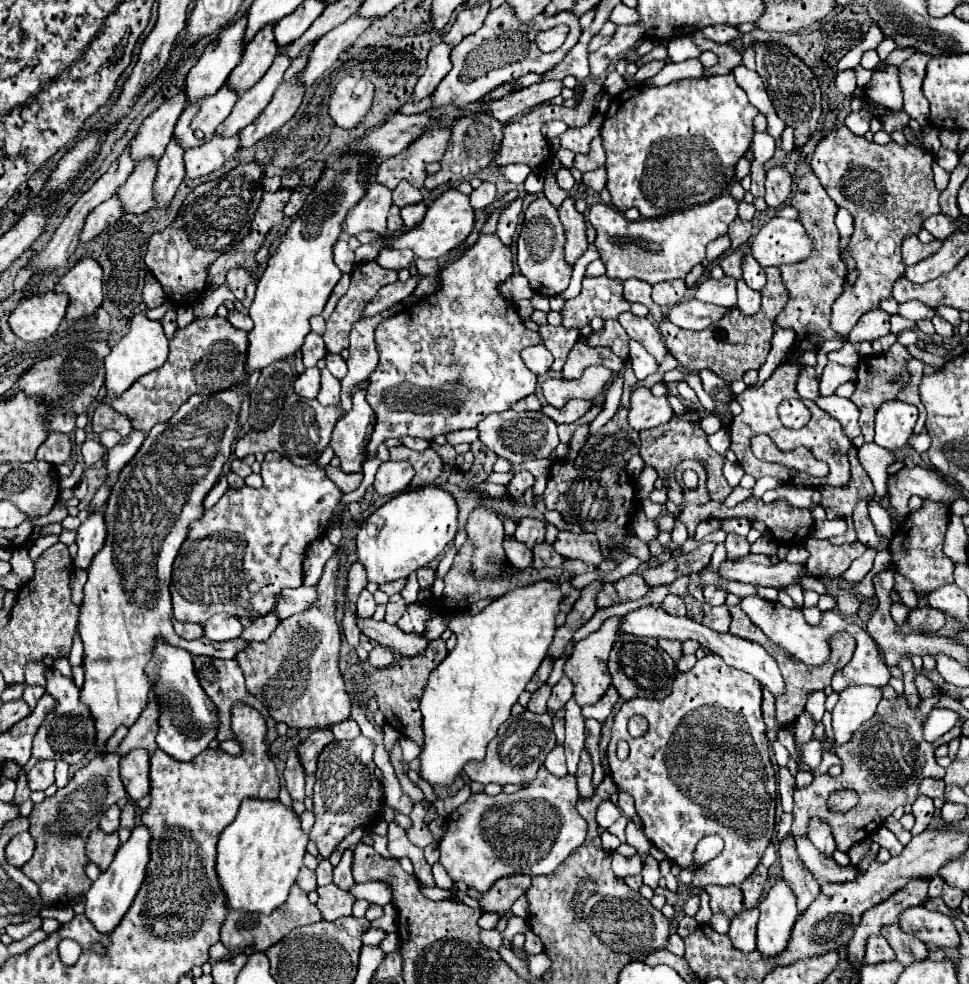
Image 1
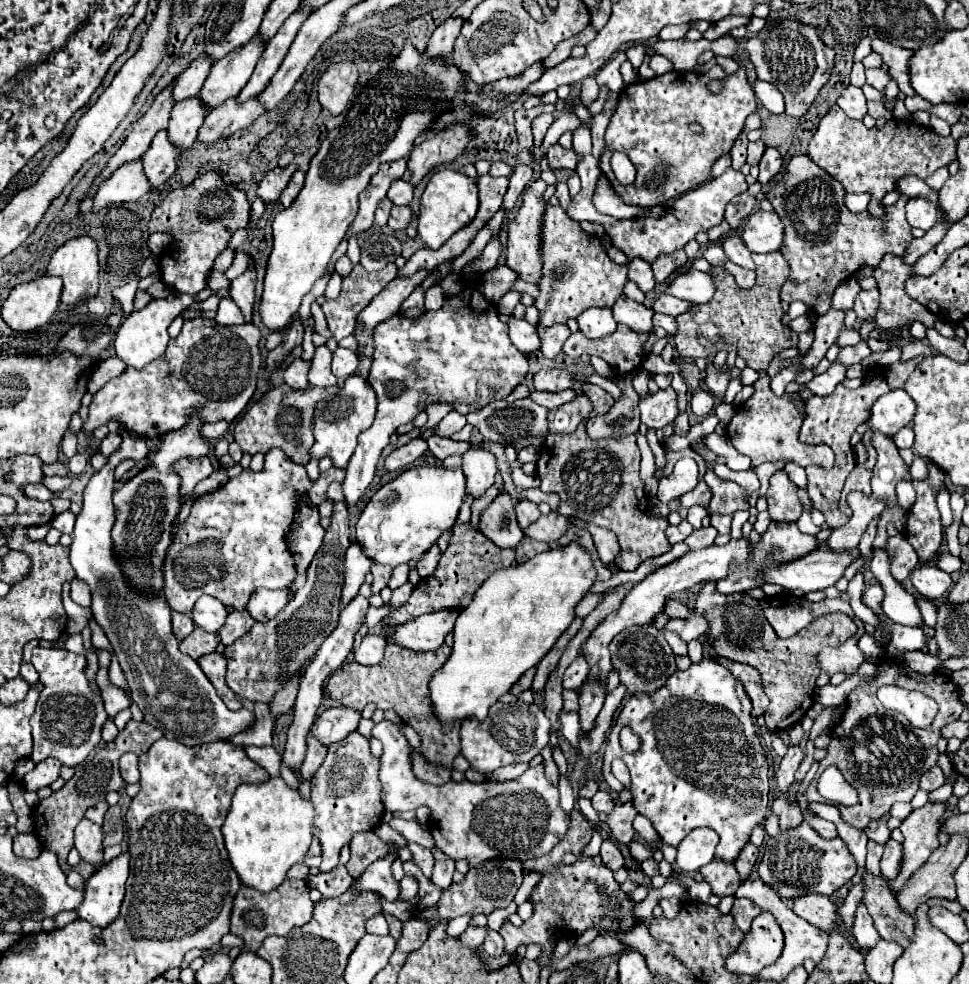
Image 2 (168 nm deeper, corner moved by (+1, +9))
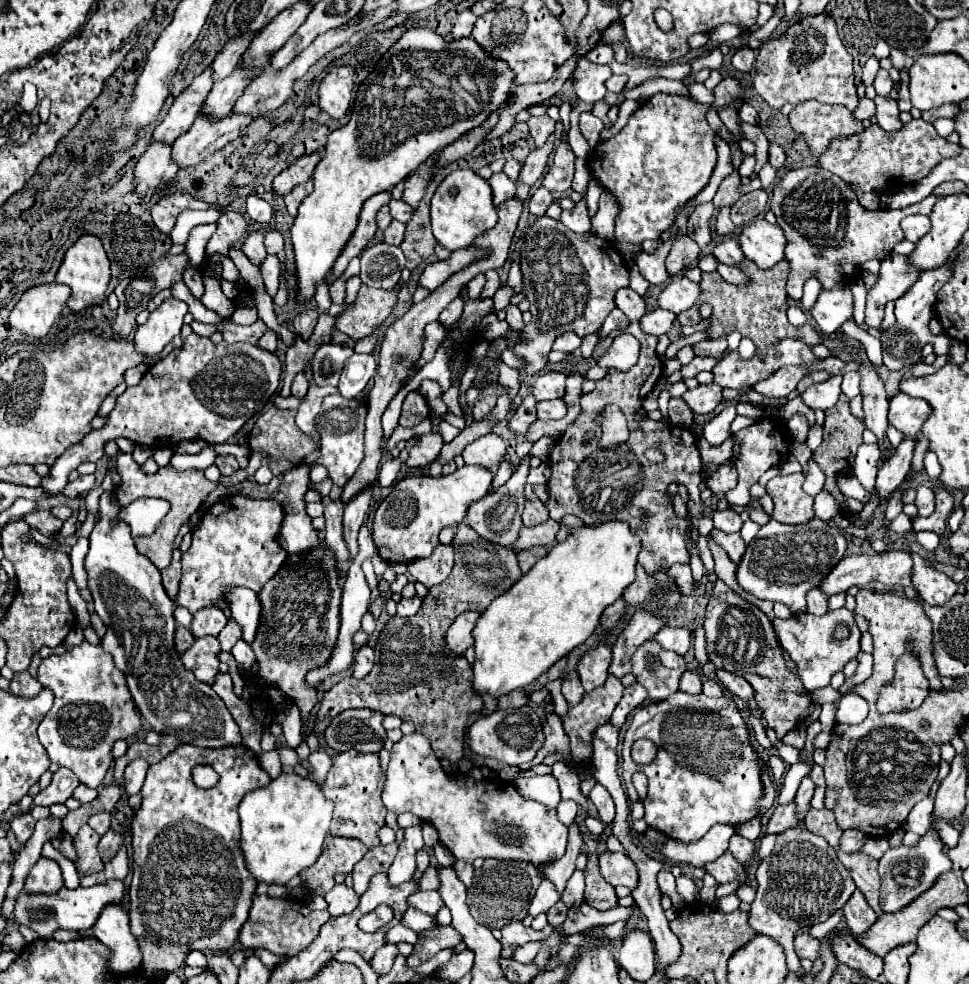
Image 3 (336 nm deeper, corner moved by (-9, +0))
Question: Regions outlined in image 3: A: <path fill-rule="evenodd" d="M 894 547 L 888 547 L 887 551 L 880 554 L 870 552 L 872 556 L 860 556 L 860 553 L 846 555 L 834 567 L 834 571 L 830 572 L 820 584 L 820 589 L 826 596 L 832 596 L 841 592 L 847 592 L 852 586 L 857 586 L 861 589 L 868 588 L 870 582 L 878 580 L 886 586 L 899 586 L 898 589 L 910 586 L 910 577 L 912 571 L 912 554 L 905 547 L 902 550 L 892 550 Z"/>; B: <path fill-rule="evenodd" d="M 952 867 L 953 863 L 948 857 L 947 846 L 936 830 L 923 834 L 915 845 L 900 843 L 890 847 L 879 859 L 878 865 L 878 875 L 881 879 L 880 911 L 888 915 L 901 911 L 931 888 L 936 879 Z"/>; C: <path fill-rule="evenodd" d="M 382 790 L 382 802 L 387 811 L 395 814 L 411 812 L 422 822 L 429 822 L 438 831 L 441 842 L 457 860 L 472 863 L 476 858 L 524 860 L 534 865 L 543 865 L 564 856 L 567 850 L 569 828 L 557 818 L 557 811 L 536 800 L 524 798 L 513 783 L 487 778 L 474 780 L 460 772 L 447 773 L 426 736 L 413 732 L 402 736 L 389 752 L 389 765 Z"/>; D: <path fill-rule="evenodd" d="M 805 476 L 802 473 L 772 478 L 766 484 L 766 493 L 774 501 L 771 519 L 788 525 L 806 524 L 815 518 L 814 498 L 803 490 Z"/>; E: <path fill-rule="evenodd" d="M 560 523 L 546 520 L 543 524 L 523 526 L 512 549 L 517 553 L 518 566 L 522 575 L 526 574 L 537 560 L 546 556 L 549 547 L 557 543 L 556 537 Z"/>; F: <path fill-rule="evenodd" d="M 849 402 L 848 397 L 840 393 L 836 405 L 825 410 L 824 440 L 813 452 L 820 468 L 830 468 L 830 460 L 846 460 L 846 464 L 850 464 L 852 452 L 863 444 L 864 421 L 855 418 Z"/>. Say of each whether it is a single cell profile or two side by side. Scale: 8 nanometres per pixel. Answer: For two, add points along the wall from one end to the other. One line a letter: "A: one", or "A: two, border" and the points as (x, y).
A: one
B: one
C: one
D: one
E: two, border (548, 547), (545, 545), (534, 545), (521, 549), (517, 553)
F: one

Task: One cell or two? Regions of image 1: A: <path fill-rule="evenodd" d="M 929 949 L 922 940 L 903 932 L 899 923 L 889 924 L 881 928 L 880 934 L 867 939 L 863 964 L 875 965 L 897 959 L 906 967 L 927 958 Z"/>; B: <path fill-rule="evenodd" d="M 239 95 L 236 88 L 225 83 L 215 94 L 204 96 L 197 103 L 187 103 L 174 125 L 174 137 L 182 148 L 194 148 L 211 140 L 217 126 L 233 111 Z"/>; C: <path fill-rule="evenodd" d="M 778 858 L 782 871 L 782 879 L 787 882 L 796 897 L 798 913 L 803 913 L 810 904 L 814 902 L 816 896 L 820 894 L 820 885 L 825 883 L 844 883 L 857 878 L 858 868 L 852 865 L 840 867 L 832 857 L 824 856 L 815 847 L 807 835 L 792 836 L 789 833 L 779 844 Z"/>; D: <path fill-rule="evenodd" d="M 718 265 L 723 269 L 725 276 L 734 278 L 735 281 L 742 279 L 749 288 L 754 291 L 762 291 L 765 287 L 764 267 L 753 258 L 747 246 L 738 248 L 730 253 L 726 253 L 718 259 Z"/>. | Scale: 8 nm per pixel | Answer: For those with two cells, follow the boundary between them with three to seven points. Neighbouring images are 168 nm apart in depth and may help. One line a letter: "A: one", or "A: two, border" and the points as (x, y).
A: two, border (879, 934), (886, 940), (895, 958)
B: one
C: two, border (792, 836), (796, 854), (820, 884)
D: two, border (748, 251), (740, 263), (742, 278)

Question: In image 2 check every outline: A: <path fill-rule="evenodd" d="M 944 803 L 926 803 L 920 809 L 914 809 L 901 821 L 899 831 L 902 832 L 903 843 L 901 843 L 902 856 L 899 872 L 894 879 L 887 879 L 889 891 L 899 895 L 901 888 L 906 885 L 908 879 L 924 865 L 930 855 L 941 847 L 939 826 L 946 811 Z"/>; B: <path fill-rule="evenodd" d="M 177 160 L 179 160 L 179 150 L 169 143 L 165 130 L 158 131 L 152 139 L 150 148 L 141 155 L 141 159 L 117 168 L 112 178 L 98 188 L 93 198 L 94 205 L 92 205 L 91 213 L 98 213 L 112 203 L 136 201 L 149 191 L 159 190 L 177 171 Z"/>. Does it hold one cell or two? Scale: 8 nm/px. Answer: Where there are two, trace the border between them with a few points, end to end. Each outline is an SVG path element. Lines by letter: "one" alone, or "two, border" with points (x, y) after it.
A: one
B: two, border (140, 159), (144, 177), (151, 190)

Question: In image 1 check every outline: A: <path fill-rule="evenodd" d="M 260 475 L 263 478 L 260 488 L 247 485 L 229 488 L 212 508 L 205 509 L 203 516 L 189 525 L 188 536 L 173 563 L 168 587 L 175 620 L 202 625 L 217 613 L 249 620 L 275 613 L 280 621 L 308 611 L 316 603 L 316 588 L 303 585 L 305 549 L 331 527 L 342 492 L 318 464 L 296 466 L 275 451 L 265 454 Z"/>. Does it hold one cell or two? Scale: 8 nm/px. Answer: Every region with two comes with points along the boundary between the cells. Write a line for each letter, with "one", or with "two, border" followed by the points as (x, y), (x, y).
A: two, border (302, 585), (286, 587), (275, 598), (271, 609), (272, 612)

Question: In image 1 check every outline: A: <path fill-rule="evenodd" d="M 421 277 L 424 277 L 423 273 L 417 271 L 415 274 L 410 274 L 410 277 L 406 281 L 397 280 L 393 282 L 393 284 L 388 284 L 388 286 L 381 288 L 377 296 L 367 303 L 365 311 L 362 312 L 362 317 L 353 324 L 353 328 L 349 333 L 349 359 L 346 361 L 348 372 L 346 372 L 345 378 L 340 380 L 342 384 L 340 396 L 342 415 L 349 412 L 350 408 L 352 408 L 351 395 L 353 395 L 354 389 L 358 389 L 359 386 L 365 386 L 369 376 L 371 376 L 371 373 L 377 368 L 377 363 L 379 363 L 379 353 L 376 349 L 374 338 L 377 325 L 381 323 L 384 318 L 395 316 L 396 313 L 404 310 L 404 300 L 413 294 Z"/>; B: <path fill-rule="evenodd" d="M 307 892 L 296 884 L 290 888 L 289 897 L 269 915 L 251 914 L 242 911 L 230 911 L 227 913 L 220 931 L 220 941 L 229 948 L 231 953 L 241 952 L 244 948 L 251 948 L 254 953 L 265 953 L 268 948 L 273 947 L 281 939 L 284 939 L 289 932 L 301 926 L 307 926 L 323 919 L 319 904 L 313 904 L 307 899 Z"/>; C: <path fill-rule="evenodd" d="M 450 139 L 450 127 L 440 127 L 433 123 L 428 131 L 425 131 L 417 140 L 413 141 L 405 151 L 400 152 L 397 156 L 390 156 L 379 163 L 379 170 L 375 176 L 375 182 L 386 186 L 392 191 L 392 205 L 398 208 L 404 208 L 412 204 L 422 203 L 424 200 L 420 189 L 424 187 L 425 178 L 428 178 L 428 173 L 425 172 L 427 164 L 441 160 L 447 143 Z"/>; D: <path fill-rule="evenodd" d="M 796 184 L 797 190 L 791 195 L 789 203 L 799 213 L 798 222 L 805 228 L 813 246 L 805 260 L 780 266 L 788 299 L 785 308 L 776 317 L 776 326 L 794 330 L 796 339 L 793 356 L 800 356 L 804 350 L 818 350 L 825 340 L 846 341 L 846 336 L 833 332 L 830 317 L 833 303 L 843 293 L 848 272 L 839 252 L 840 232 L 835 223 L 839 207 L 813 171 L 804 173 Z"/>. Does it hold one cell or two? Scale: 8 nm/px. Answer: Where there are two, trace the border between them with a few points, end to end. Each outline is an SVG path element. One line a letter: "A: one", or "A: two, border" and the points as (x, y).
A: two, border (403, 303), (394, 303), (377, 314), (362, 317)
B: one
C: two, border (419, 189), (408, 181), (402, 180), (391, 190)
D: one

